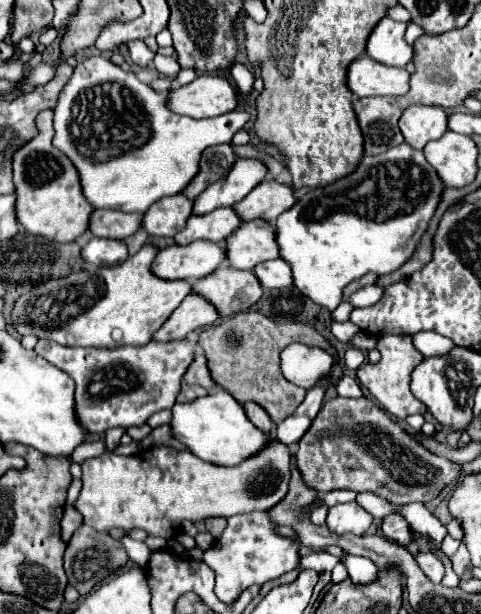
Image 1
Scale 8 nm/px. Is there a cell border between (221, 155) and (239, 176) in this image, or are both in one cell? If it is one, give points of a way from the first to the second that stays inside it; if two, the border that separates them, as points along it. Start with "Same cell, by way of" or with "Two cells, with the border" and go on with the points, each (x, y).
Two cells, with the border (194, 201), (211, 184), (217, 183), (219, 180), (221, 180), (221, 178), (227, 176), (227, 174), (231, 171), (233, 164), (235, 164), (238, 158)

